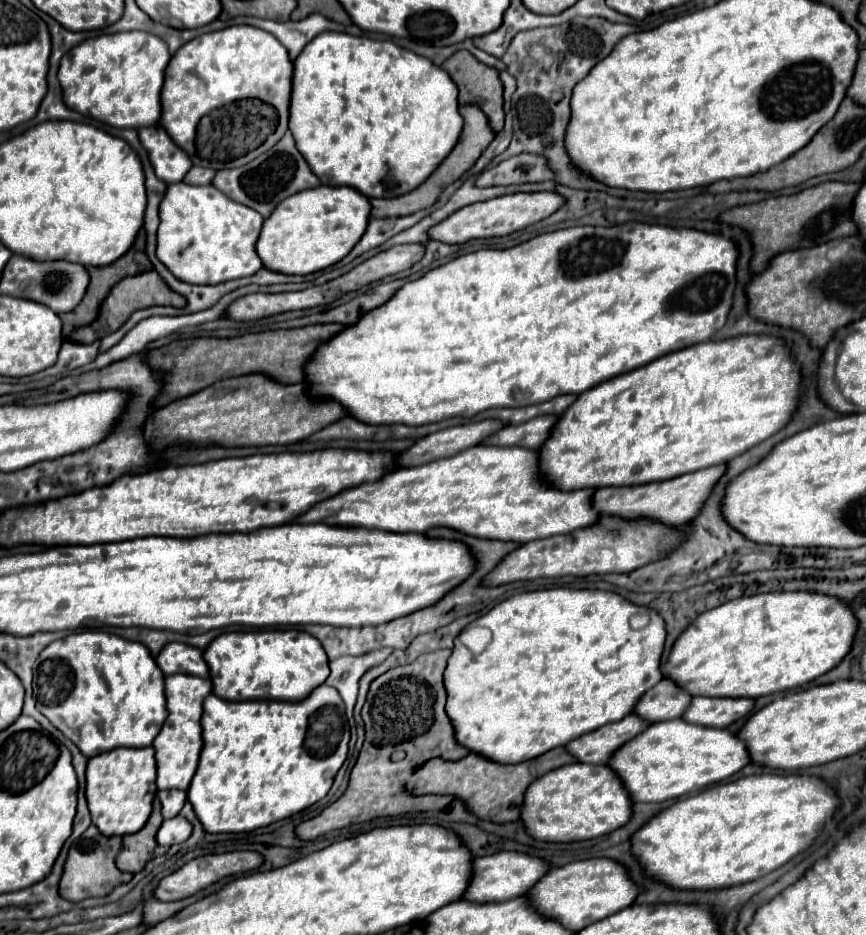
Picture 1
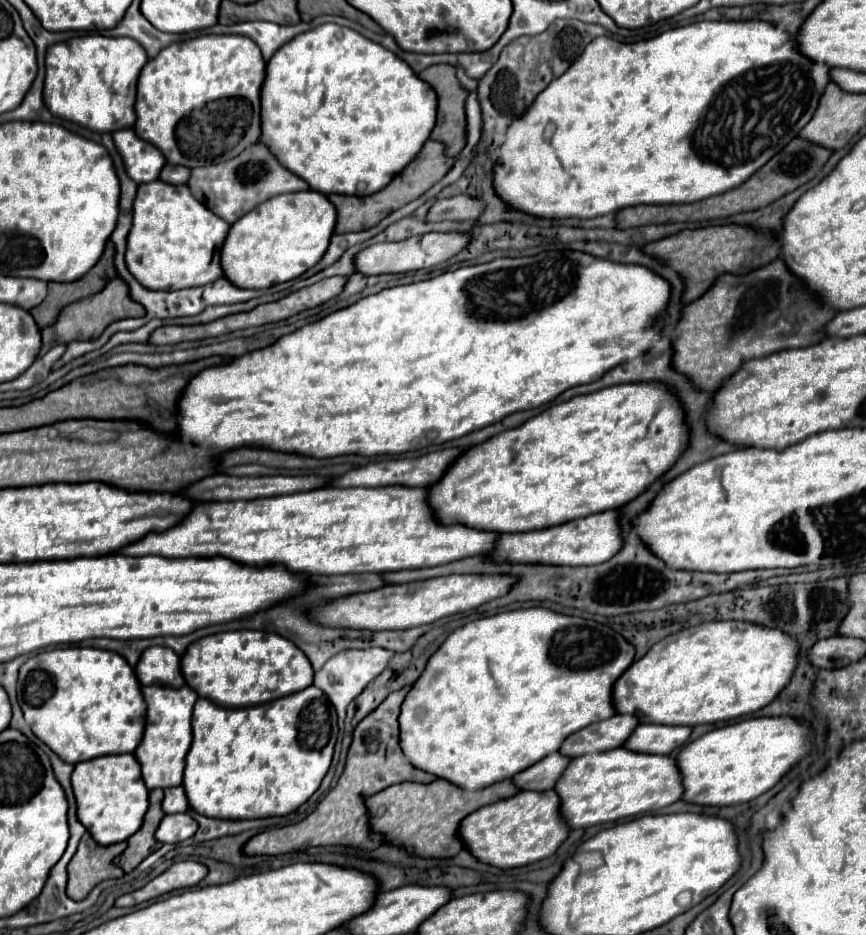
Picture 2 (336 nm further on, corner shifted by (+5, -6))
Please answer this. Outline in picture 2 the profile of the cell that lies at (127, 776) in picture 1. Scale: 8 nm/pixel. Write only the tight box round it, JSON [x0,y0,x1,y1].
[72,754,148,846]

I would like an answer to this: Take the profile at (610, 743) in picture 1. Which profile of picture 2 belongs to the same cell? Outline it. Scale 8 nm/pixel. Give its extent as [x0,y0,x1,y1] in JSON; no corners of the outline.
[512,752,572,790]

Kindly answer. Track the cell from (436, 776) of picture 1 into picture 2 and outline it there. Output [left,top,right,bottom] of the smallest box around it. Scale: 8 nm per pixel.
[366,780,520,858]

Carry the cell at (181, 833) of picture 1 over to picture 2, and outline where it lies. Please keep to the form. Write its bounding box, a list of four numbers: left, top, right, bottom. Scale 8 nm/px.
[156,814,198,844]

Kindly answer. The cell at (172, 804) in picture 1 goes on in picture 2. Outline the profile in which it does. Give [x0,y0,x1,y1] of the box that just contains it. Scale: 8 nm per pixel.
[162,786,188,814]

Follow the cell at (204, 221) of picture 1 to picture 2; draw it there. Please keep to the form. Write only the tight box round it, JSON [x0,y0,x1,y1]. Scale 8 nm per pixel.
[126,180,230,290]

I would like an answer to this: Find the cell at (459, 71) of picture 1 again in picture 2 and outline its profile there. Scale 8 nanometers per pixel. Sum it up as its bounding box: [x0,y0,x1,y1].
[418,64,468,156]

